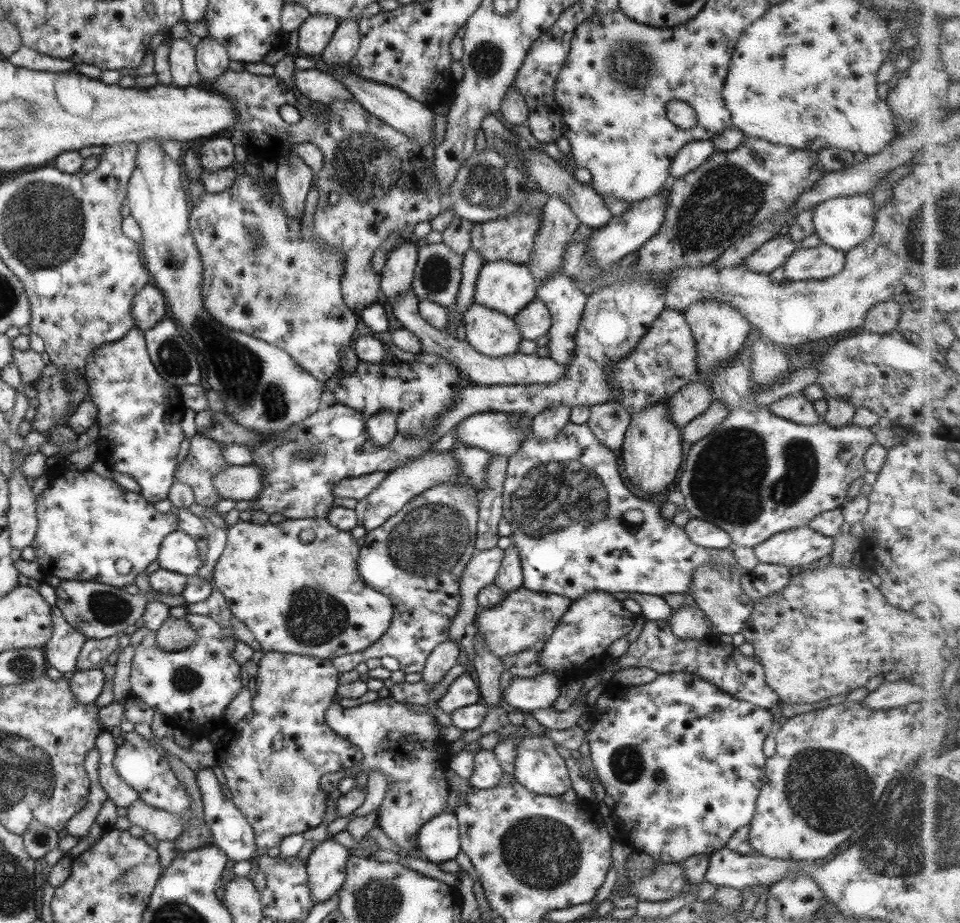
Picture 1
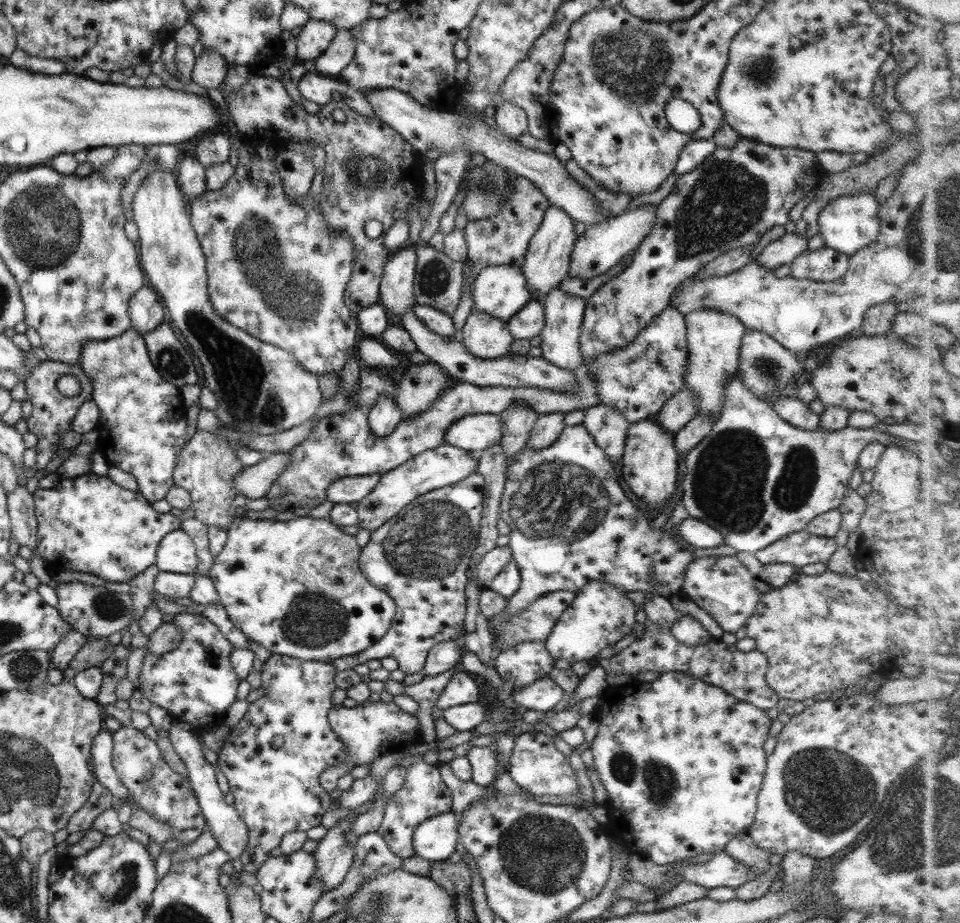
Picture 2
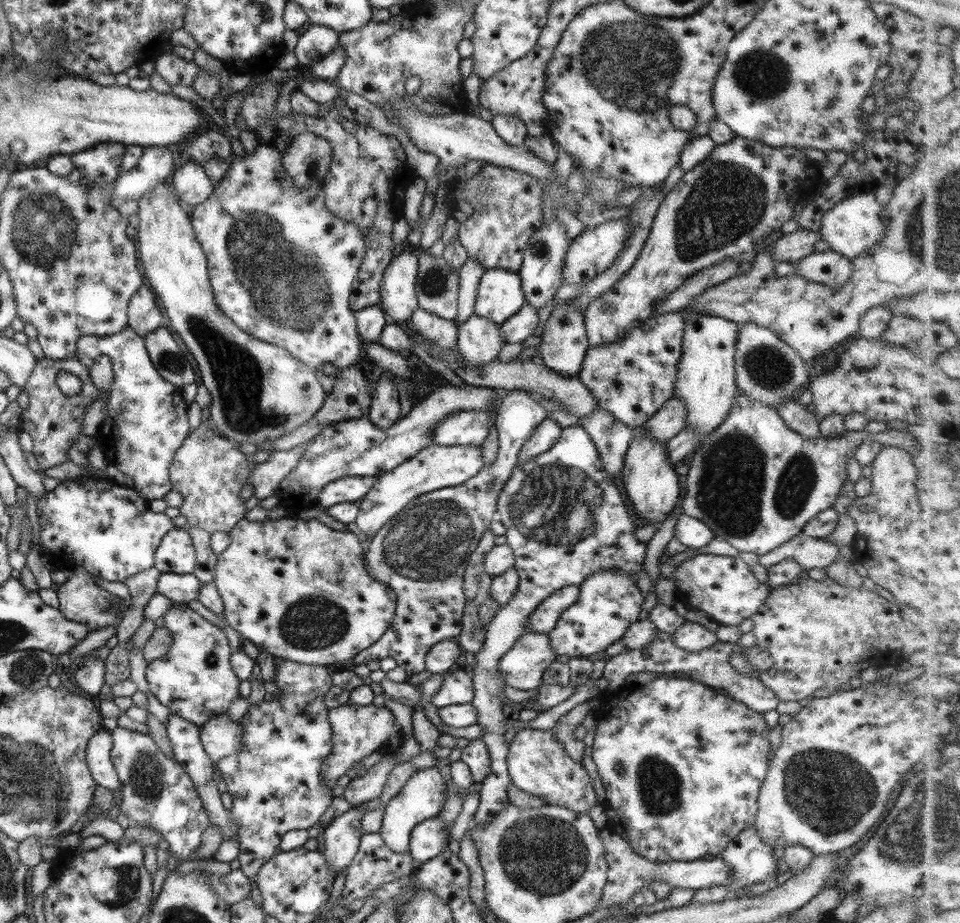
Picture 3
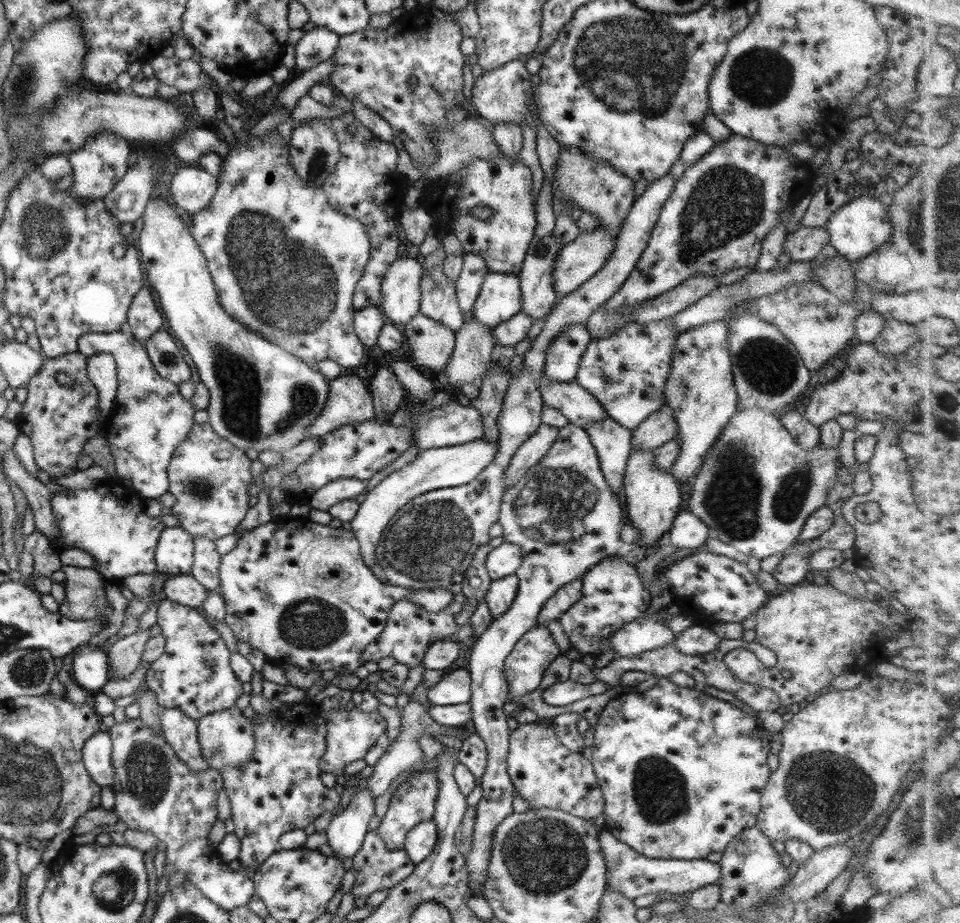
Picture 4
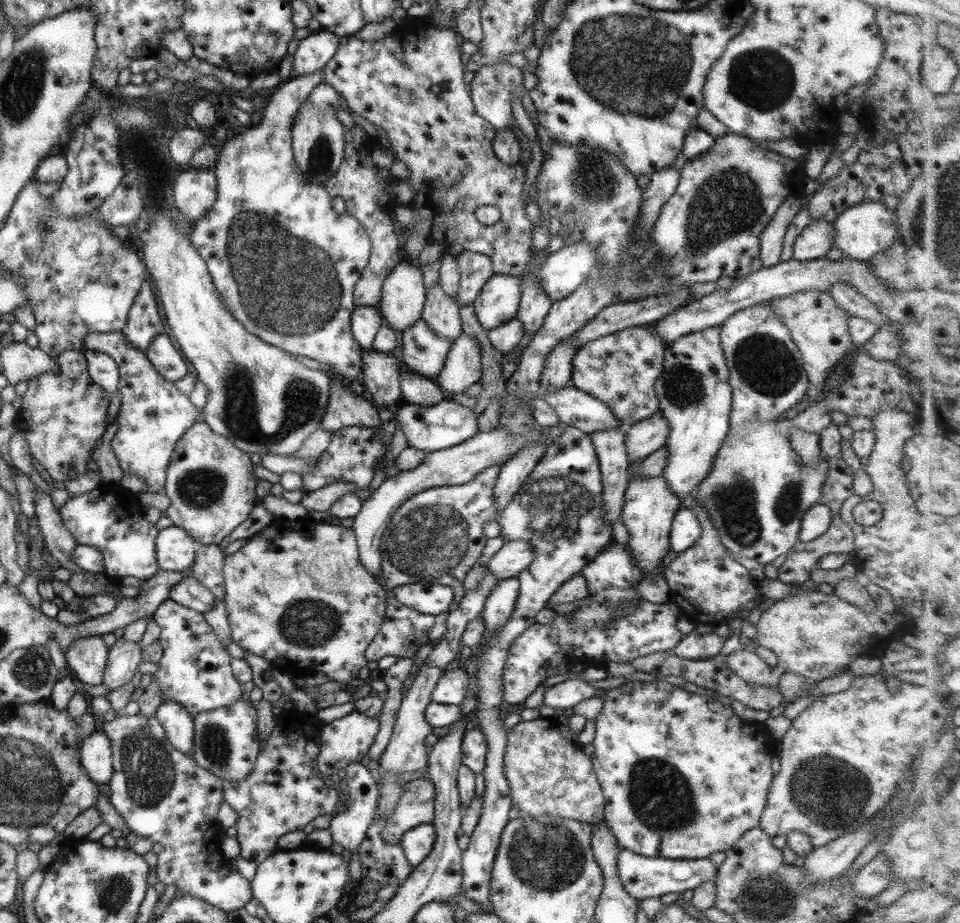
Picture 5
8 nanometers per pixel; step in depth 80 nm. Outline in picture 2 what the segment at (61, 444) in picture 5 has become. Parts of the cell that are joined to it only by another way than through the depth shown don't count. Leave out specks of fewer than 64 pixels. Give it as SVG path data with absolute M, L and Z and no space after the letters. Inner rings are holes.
M47 359L46 361L37 363L30 370L24 381L24 389L27 393L28 400L32 404L31 413L25 420L27 430L30 431L31 434L35 434L37 438L37 442L34 446L34 449L36 450L36 463L30 471L39 471L43 473L45 466L49 464L49 460L55 456L55 450L57 450L58 446L61 446L59 444L59 436L61 436L63 432L69 432L72 428L71 420L76 417L75 414L77 414L80 405L88 400L91 401L92 384L88 376L83 372L80 364L68 365ZM62 374L70 374L79 381L81 390L77 396L67 398L62 396L55 386L52 386L56 381L56 378L59 378Z

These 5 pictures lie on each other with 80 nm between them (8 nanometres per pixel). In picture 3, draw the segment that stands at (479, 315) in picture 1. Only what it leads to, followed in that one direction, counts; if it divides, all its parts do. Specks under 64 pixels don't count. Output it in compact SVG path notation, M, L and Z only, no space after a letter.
M471 315L458 326L456 354L464 366L485 366L505 344L498 325L487 318Z

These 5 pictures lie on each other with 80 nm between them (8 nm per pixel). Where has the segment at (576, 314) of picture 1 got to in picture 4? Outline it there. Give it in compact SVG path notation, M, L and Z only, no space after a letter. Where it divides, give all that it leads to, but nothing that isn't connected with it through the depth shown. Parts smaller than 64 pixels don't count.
M572 324L547 347L542 372L549 380L569 382L574 380L579 359L591 338L582 324Z

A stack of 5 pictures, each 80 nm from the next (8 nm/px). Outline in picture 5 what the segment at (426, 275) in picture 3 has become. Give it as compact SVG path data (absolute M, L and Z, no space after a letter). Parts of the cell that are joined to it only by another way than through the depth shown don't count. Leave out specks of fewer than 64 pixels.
M438 281L426 290L426 299L420 319L431 333L453 342L461 335L459 304L439 288Z

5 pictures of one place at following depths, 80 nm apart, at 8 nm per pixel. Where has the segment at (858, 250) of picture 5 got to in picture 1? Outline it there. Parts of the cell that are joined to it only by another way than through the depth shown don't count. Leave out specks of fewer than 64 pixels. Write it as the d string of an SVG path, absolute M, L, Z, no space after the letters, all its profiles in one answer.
M854 195L851 197L838 197L825 200L815 206L811 213L811 224L819 241L835 250L846 253L863 241L871 237L873 231L873 202L867 195Z

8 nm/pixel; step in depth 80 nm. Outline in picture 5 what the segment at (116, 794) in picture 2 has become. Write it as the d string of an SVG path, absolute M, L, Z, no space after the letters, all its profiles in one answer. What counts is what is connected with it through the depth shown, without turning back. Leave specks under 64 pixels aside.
M100 729L83 739L79 748L79 763L94 783L105 784L113 772L110 743Z

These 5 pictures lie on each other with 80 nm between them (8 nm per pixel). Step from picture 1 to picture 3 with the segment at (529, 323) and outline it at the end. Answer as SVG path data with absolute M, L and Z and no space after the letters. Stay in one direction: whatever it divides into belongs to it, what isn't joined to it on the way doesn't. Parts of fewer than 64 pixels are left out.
M523 303L523 306L513 316L498 325L498 328L506 344L523 343L537 328L536 310L533 310L527 303Z

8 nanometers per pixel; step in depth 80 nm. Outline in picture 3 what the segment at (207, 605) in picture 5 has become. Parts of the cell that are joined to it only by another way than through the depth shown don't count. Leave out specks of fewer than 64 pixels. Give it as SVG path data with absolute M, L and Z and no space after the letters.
M160 573L156 591L173 603L183 606L198 598L200 582L192 574Z

